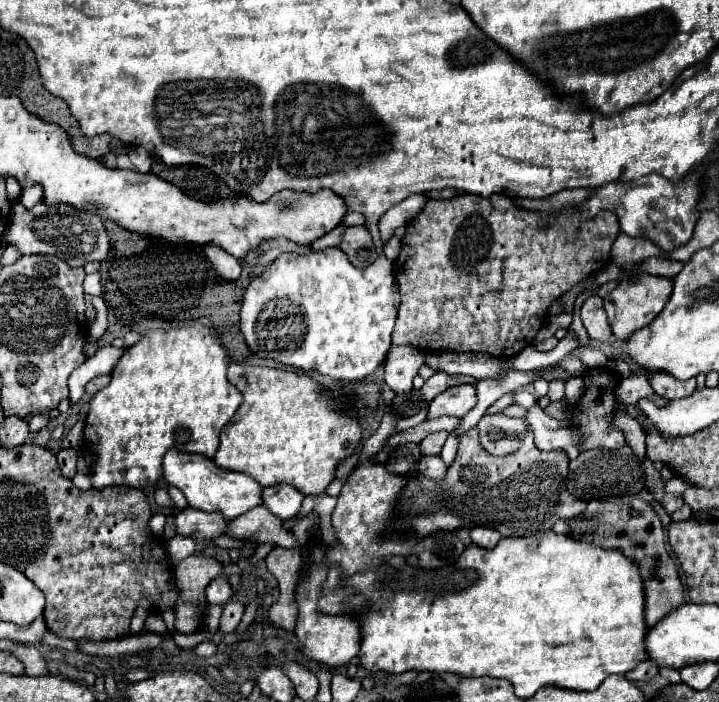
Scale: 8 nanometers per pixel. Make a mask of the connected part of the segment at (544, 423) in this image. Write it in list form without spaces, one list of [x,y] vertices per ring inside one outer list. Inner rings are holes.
[[[539,404],[527,408],[525,422],[535,436],[535,446],[539,450],[563,450],[569,458],[577,458],[583,442],[583,434],[579,430],[571,430],[561,420],[549,416],[543,408],[539,408]]]

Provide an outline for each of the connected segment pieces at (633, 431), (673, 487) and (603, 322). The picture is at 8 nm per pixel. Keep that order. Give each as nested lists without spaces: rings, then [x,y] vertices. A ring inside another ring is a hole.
[[[619,412],[619,414],[615,414],[615,424],[619,426],[619,430],[623,430],[623,434],[627,438],[627,444],[635,450],[635,454],[639,458],[645,458],[645,452],[647,452],[647,448],[645,448],[645,432],[637,424],[637,420],[631,418],[625,412]]]
[[[671,478],[671,480],[667,480],[665,482],[665,490],[667,492],[673,492],[673,494],[683,494],[687,488],[691,488],[693,484],[691,482],[687,482],[687,480],[681,480],[681,478]]]
[[[589,296],[581,306],[581,320],[587,328],[587,334],[591,340],[605,342],[611,338],[611,326],[603,308],[603,298]]]

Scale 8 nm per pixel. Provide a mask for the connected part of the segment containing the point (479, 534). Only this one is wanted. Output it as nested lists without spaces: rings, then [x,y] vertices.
[[[483,526],[473,528],[469,536],[471,536],[473,544],[477,544],[477,546],[481,546],[481,548],[493,548],[493,546],[499,542],[499,538],[501,538],[501,534],[497,534],[497,530],[483,528]]]

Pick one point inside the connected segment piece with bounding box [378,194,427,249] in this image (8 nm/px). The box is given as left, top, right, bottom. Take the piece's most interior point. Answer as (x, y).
(401, 214)

